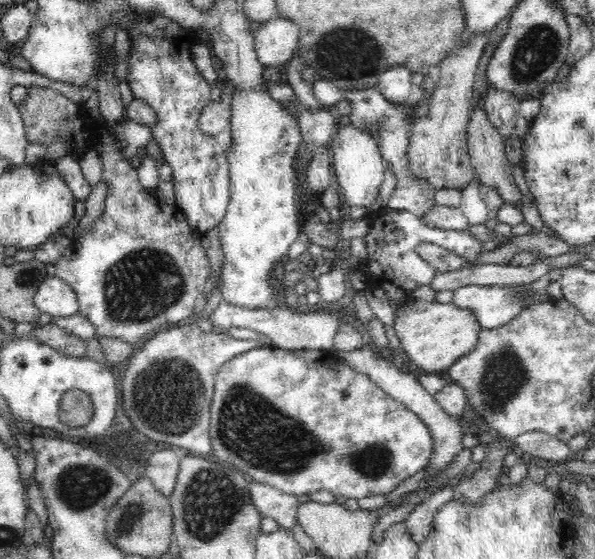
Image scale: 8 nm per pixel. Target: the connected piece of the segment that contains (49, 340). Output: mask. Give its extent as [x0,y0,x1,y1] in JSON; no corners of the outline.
[28,322,86,359]

